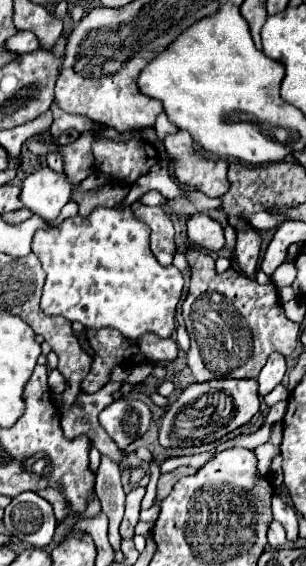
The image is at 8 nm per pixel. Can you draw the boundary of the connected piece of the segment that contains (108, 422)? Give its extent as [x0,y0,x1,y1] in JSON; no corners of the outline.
[100,397,150,449]

